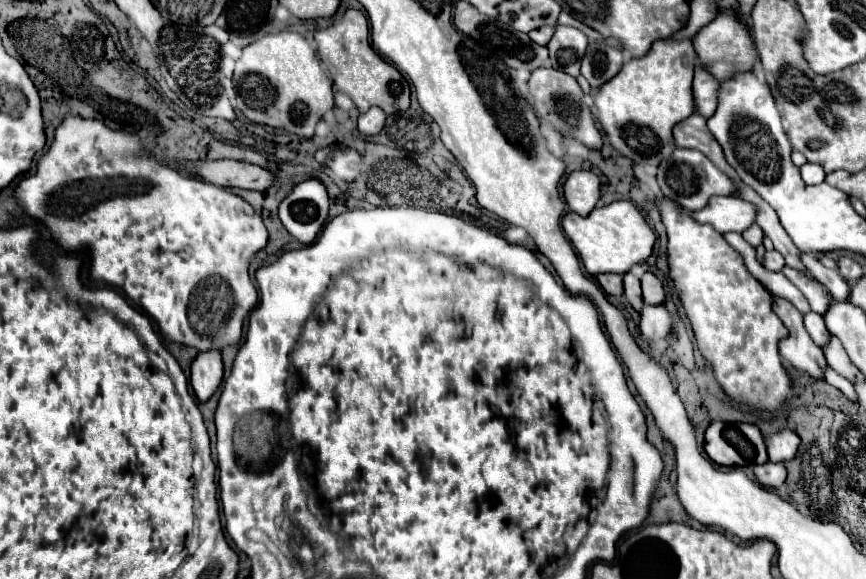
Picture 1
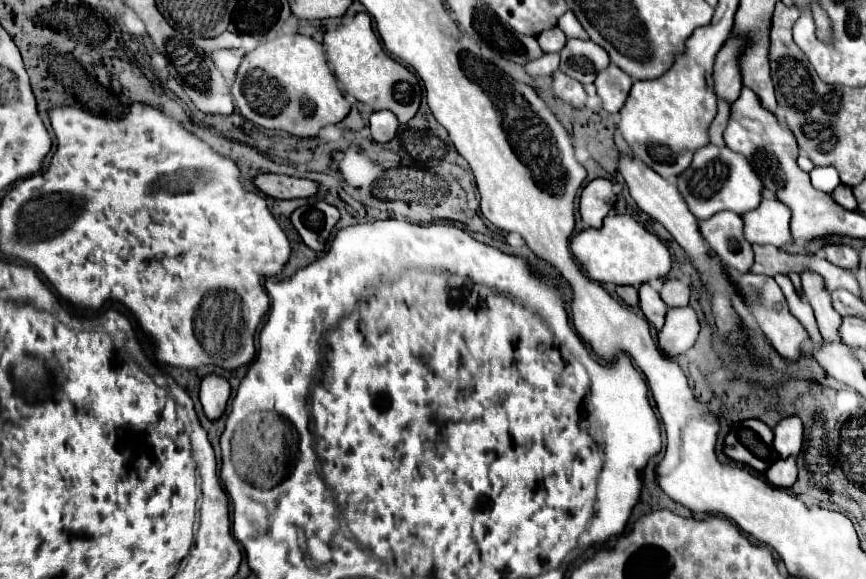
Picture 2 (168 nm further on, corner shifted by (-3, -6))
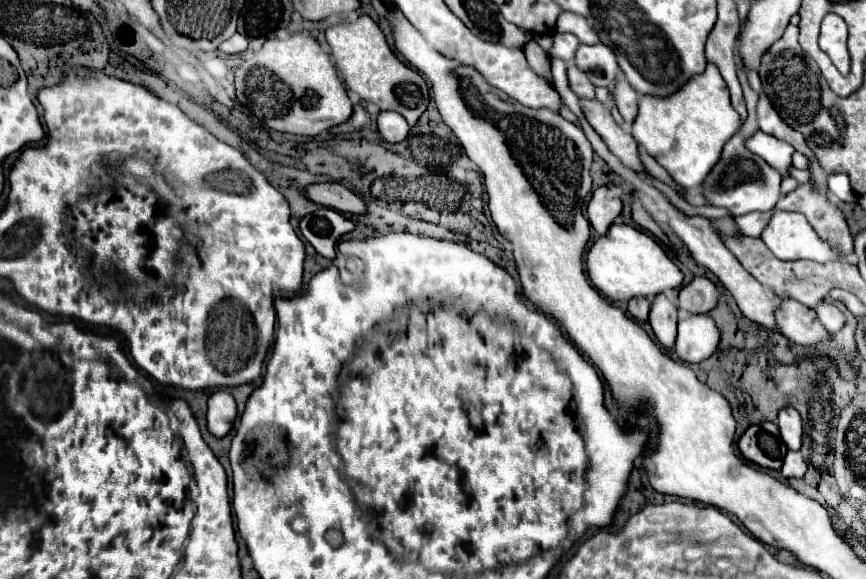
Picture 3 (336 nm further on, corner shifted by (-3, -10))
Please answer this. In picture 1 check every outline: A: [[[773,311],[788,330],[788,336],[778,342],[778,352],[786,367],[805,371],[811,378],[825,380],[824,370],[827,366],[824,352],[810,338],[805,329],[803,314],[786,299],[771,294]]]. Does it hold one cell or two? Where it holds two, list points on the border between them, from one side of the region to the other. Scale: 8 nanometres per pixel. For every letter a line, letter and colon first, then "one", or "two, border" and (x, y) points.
A: one

